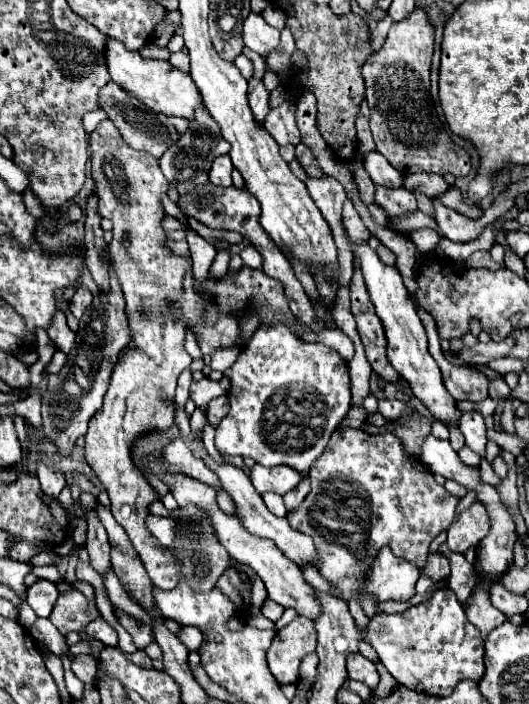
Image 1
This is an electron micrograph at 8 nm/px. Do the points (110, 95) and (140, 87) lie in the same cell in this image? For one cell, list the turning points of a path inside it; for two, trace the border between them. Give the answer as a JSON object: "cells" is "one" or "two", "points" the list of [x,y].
{"cells":"two","points":[[111,80],[115,81],[116,85],[119,85],[124,91],[139,99],[145,106],[156,111],[156,113],[189,120]]}

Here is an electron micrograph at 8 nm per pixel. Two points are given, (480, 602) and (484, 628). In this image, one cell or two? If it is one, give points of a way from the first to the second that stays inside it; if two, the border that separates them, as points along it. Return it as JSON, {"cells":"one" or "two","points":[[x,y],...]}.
{"cells":"one","points":[[485,615]]}

